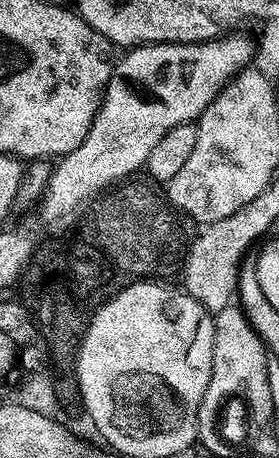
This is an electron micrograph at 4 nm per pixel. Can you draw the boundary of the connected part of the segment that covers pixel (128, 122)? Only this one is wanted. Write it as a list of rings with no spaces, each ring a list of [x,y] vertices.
[[[225,35],[223,37],[217,37],[214,41],[199,41],[196,45],[137,45],[129,48],[127,52],[125,52],[128,54],[126,54],[121,61],[119,58],[119,60],[113,64],[112,74],[108,80],[108,86],[104,88],[104,102],[100,104],[100,109],[96,113],[96,118],[90,127],[90,131],[86,135],[86,139],[82,139],[82,143],[78,147],[74,147],[74,151],[70,151],[65,157],[61,157],[55,162],[52,174],[48,180],[48,186],[44,192],[44,200],[41,201],[38,206],[38,214],[40,213],[39,220],[46,225],[55,225],[68,219],[66,217],[70,216],[71,213],[78,212],[80,208],[83,210],[89,202],[103,193],[101,186],[104,185],[105,182],[121,182],[123,179],[131,178],[133,174],[135,174],[132,173],[135,169],[143,170],[148,164],[150,151],[154,151],[154,147],[158,143],[158,139],[162,139],[162,135],[166,135],[166,131],[170,131],[170,127],[178,127],[187,121],[195,122],[199,119],[206,111],[206,107],[210,107],[212,100],[214,100],[216,96],[224,90],[225,85],[227,85],[237,73],[242,72],[243,69],[247,69],[253,64],[253,38],[251,37],[250,39],[248,37],[240,36],[244,35]]]

